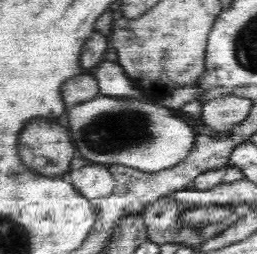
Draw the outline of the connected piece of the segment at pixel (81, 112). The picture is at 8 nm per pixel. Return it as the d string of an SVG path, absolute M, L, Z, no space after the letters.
M145 94L141 100L119 101L107 95L70 106L68 124L77 154L95 164L127 165L151 173L183 161L195 141L193 126L177 113Z

